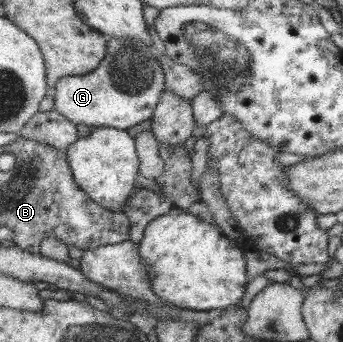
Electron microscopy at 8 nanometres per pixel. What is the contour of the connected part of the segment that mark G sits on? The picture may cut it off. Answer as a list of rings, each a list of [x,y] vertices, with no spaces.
[[[134,39],[108,40],[108,52],[101,65],[91,73],[61,78],[55,87],[54,109],[75,125],[111,127],[129,131],[151,119],[166,89],[164,66],[151,45]]]

